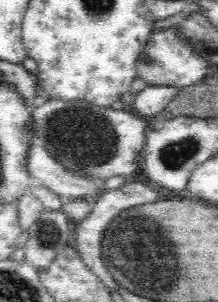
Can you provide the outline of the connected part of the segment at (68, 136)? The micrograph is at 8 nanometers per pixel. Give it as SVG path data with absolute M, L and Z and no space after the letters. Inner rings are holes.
M50 97L40 100L30 111L31 127L35 138L47 148L51 157L66 171L87 180L110 181L121 178L125 181L133 179L140 170L139 153L145 147L145 135L150 130L149 121L137 115L132 108L95 107L94 103L85 100L63 100Z

